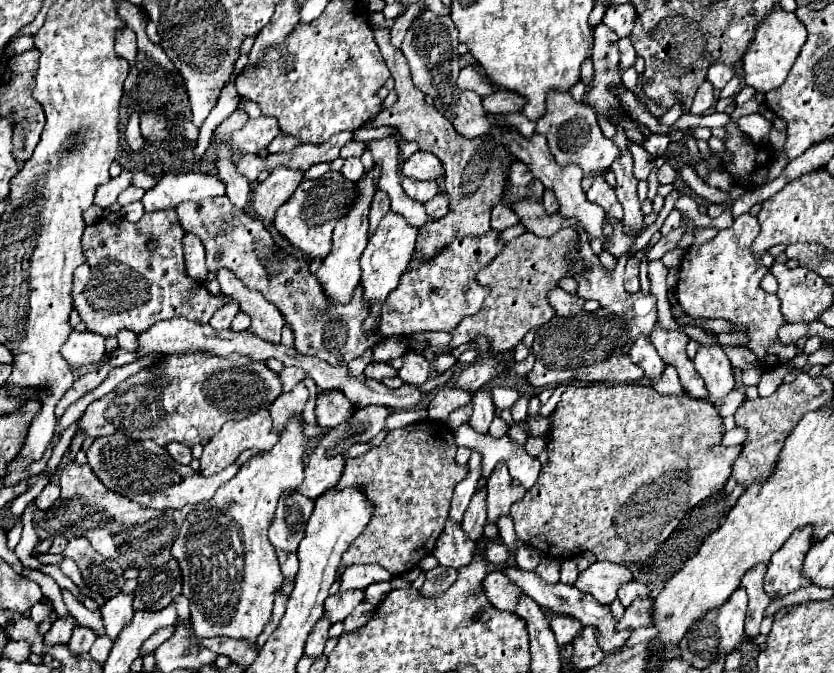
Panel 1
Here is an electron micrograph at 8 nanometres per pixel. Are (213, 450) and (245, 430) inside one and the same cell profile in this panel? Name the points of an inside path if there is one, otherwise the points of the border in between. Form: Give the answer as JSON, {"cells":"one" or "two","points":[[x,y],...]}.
{"cells":"one","points":[[213,447]]}

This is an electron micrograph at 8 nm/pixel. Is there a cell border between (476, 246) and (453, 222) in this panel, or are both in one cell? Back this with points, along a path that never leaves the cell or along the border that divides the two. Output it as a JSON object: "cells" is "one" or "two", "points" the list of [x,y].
{"cells":"two","points":[[414,264],[423,260],[431,261],[452,241],[469,236],[481,237],[489,233],[491,229]]}

